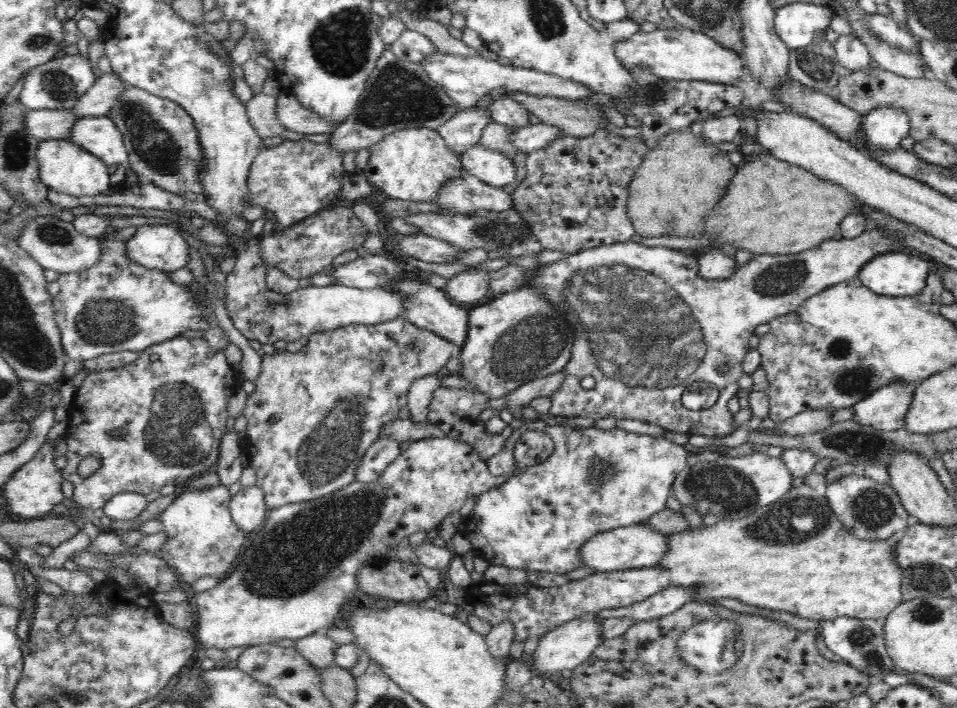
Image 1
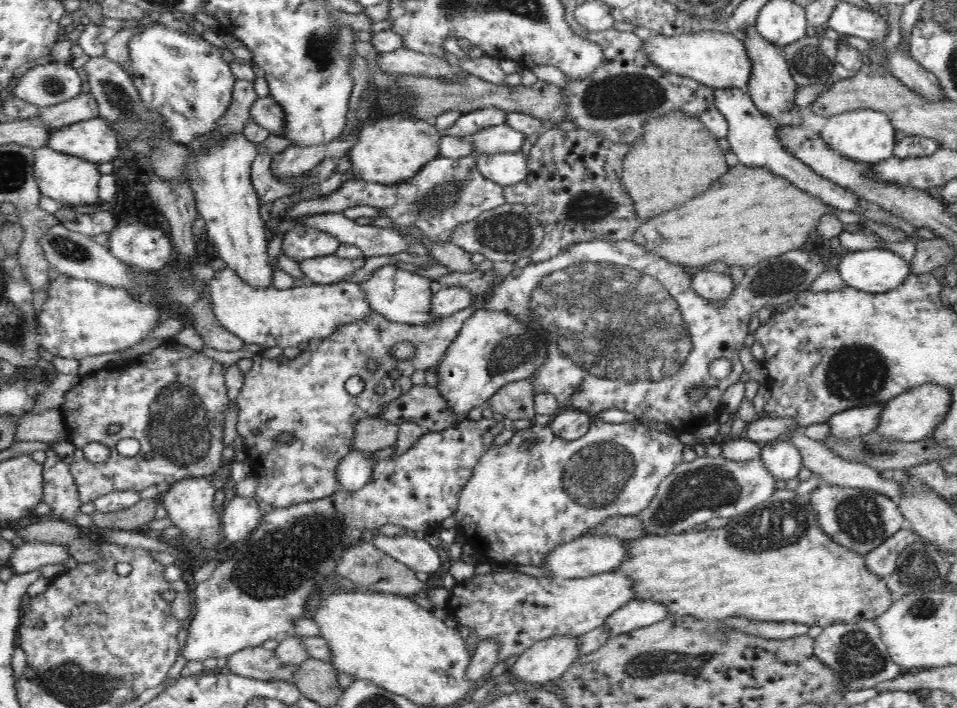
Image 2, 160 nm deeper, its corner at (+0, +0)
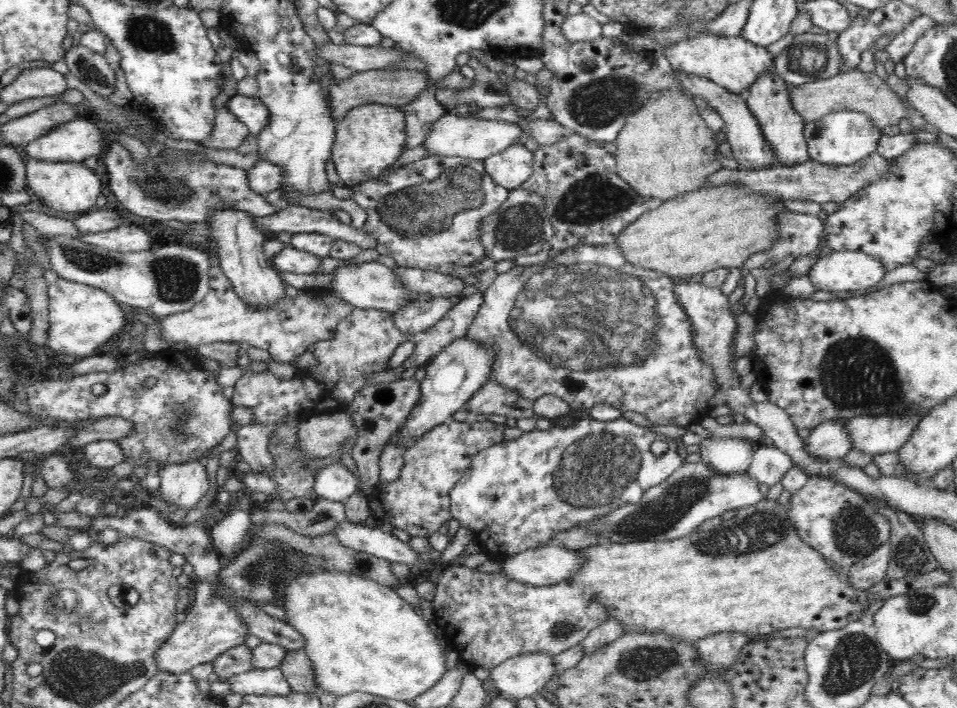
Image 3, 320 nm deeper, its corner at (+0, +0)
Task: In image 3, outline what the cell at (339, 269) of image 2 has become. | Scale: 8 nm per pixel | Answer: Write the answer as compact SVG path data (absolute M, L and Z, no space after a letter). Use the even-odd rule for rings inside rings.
M284 244L282 250L274 256L272 262L281 271L294 272L296 274L318 274L321 257L314 256L290 244Z

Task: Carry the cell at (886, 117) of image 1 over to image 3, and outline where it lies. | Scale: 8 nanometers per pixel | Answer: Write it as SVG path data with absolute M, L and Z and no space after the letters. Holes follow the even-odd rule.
M831 112L818 122L812 121L804 126L804 139L809 158L820 164L848 166L857 163L875 151L882 135L882 130L876 128L866 114L859 112Z

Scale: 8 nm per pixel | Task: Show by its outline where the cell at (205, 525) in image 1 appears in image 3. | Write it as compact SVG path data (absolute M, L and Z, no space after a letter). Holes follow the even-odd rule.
M204 461L164 465L156 474L160 476L160 494L171 509L191 511L210 492L208 470Z

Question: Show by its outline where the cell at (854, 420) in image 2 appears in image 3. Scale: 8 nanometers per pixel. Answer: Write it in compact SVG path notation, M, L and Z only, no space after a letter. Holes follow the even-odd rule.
M835 419L822 422L811 430L808 437L803 438L803 447L812 458L820 458L820 461L838 461L851 449L848 430L843 425L846 419Z

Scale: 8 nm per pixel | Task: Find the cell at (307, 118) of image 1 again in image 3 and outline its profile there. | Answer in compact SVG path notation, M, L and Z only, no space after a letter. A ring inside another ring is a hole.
M239 95L231 96L225 107L236 115L252 135L258 135L270 122L270 113L266 105L257 97Z

